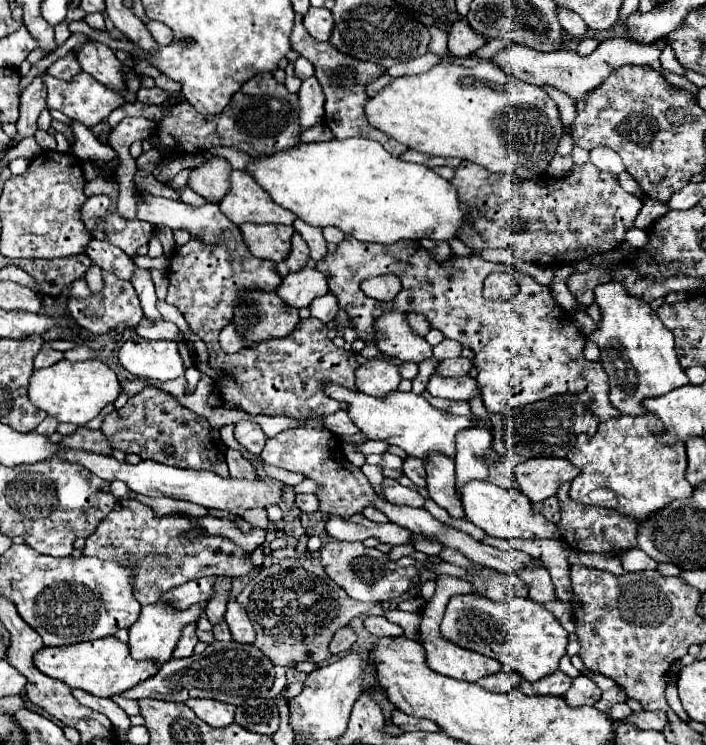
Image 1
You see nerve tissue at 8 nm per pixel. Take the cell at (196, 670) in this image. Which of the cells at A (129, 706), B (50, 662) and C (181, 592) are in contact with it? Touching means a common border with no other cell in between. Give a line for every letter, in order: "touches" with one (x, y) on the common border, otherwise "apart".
A: touches (128, 697)
B: touches (143, 680)
C: apart

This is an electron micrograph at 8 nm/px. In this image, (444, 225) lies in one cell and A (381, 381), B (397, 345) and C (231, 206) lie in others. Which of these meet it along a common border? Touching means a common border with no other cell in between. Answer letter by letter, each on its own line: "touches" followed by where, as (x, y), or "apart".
A: apart
B: apart
C: touches (270, 195)

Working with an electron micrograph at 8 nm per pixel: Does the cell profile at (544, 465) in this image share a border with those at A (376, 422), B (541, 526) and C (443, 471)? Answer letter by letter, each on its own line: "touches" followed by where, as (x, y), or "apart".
A: apart
B: touches (525, 495)
C: apart

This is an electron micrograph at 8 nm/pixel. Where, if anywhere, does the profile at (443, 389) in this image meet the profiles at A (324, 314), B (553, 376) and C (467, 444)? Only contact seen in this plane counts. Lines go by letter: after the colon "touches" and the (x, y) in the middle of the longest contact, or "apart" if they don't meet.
A: apart
B: touches (478, 386)
C: apart

